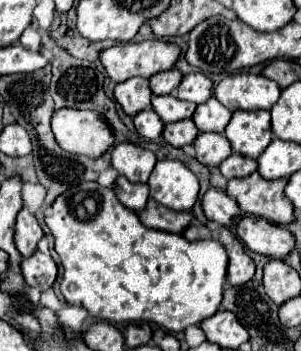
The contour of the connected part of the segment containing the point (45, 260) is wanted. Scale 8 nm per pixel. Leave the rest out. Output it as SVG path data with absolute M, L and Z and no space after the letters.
M35 251L31 257L21 261L21 273L29 287L37 287L39 291L45 291L53 285L57 277L57 265L49 253Z

